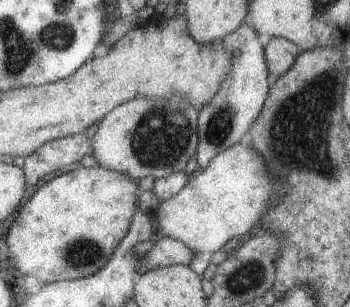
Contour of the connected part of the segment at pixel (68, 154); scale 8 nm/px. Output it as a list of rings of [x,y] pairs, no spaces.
[[[84,133],[46,141],[24,157],[22,172],[26,186],[34,186],[43,176],[58,168],[78,162],[82,156],[92,154],[92,139]]]

